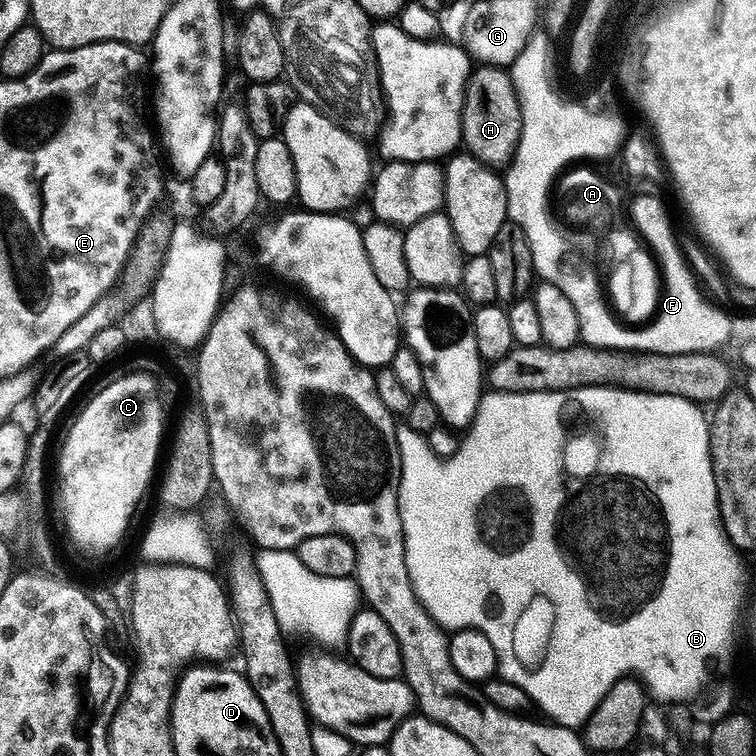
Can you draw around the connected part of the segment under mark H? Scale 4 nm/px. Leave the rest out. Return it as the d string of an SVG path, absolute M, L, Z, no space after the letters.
M480 66L471 75L470 83L464 95L464 114L462 118L462 144L467 155L487 164L493 170L503 169L511 165L516 148L520 144L522 134L522 114L520 113L520 99L516 97L516 88L512 85L512 77L503 67Z

